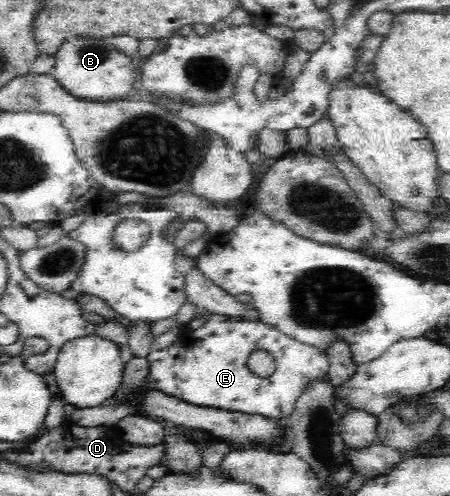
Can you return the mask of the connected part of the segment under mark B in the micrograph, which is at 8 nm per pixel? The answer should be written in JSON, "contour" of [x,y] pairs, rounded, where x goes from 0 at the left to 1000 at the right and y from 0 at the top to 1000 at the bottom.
{"contour":[[[156,71],[131,91],[124,109],[118,113],[122,131],[113,151],[169,196],[187,196],[202,204],[242,204],[267,200],[271,194],[289,194],[298,145],[289,117],[240,79],[222,79],[204,71]]]}

